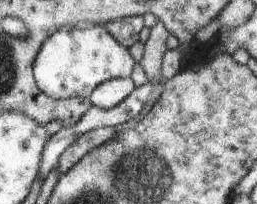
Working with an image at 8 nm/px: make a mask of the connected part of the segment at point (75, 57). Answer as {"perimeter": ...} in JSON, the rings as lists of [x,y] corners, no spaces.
{"perimeter":[[[79,26],[71,29],[60,29],[44,39],[42,47],[33,63],[33,76],[37,88],[55,100],[82,96],[90,97],[90,93],[101,83],[116,78],[130,78],[136,62],[130,55],[129,49],[122,47],[105,26]]]}

